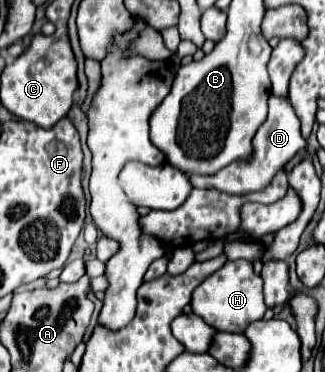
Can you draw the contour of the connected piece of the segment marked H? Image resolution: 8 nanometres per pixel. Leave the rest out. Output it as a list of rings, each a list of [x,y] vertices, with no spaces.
[[[245,259],[227,261],[219,271],[209,275],[193,291],[191,309],[195,315],[199,315],[205,323],[215,327],[217,331],[243,333],[249,323],[263,319],[267,311],[263,303],[263,279],[253,271],[251,261],[245,261]]]

